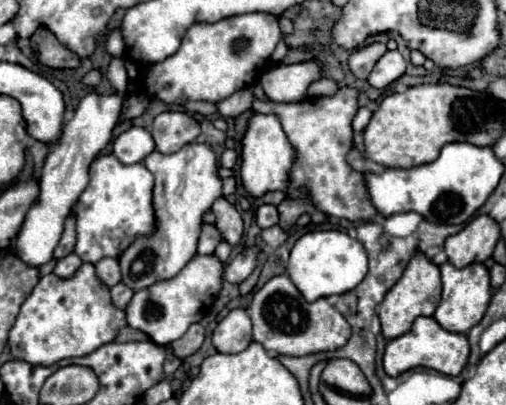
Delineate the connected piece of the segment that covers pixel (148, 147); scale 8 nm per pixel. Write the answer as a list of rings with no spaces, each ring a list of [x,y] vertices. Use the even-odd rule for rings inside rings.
[[[129,127],[113,143],[113,155],[125,165],[141,163],[153,151],[155,151],[155,141],[151,133],[143,127]]]

